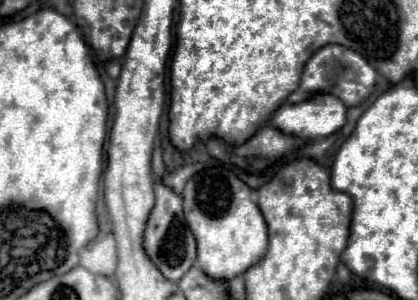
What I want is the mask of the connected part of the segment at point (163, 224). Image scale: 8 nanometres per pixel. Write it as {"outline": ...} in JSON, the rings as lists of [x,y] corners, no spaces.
{"outline":[[[162,181],[154,183],[154,193],[156,193],[156,205],[150,211],[144,229],[144,251],[168,281],[178,283],[196,261],[196,239],[192,231],[188,231],[188,223],[184,219],[184,209],[182,209],[182,197]]]}

